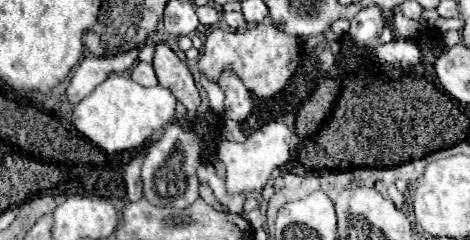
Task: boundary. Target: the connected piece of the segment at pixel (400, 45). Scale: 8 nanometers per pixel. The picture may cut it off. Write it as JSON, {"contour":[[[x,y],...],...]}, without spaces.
{"contour":[[[394,39],[390,43],[378,45],[372,55],[382,65],[394,65],[394,67],[410,67],[422,61],[421,48],[410,39]]]}

